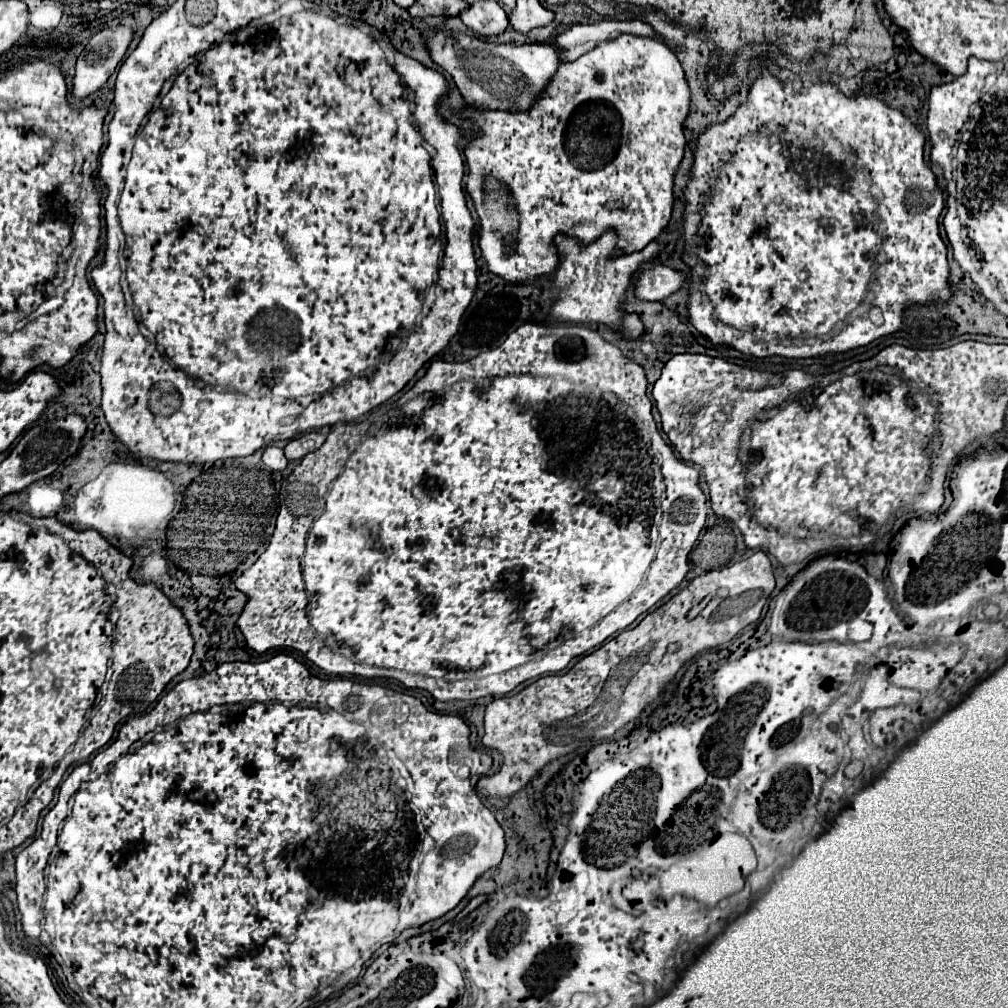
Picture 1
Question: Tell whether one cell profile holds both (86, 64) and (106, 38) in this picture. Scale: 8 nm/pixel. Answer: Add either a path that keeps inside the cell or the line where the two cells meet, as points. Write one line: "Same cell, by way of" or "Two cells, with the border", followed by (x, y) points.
Same cell, by way of (98, 51)

